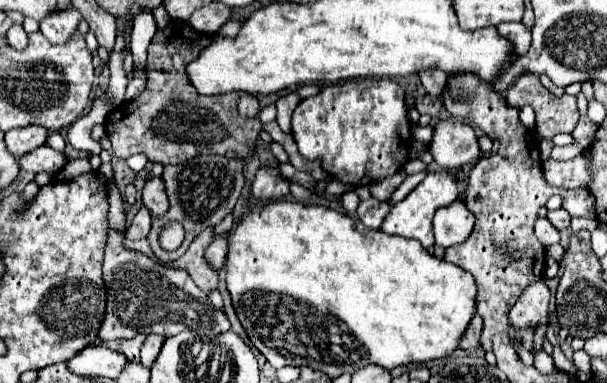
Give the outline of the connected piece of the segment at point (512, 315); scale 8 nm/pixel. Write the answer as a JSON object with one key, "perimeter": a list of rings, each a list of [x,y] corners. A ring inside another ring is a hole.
{"perimeter":[[[544,281],[532,283],[526,287],[526,291],[518,297],[514,307],[508,313],[510,325],[516,331],[522,331],[526,327],[538,327],[548,323],[548,303],[550,303],[550,291]]]}

